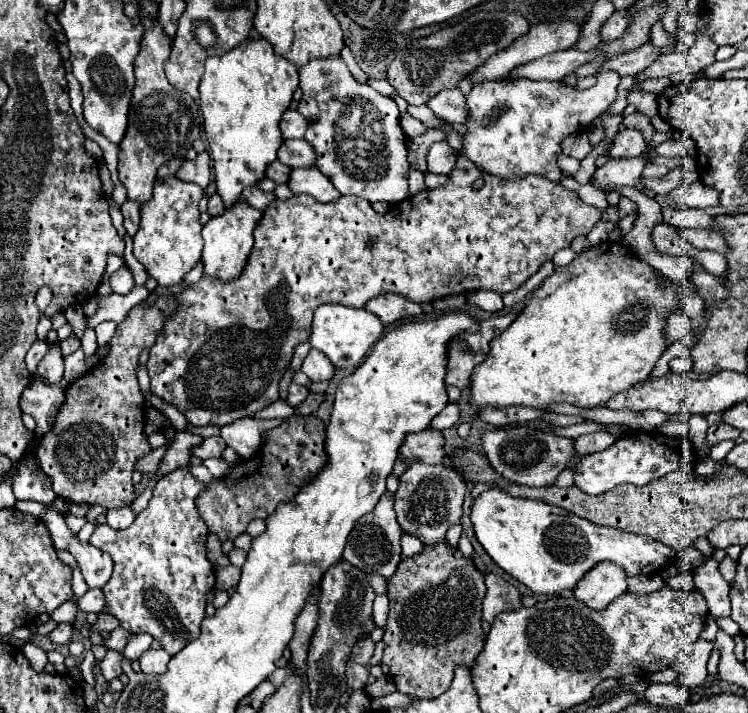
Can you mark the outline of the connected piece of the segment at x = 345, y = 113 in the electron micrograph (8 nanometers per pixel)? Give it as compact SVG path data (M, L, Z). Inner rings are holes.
M340 56L310 60L298 68L302 100L298 112L308 120L304 140L316 152L316 168L330 178L340 194L354 194L368 202L398 204L408 194L408 148L400 128L396 102L368 84L352 78Z

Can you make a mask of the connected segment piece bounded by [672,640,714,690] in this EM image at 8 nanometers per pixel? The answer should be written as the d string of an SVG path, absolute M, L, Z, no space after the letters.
M696 640L690 654L680 654L674 660L672 666L678 670L682 686L686 686L688 690L694 690L706 680L706 676L708 676L706 664L708 664L708 658L710 658L712 650L714 650L712 642Z

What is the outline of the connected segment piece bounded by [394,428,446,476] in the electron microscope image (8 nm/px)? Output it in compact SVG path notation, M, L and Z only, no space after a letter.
M426 428L418 434L406 436L404 444L398 450L398 460L394 464L394 474L402 476L402 472L412 462L426 462L426 464L440 464L444 460L444 436L440 430Z

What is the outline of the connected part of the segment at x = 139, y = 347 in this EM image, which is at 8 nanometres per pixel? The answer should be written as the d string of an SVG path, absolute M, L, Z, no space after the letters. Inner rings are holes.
M160 296L152 306L138 304L130 310L126 320L118 324L114 338L110 340L110 350L104 360L100 360L90 372L82 374L78 380L74 380L66 390L66 404L60 408L56 422L52 430L42 438L40 446L36 448L36 458L40 462L40 468L46 476L52 480L54 492L76 504L100 504L106 508L124 508L130 506L134 496L132 486L132 472L134 464L152 452L146 434L144 434L144 396L140 392L138 380L136 380L136 366L138 356L144 348L150 348L156 342L156 336L164 324L164 320L174 314L176 300L172 296Z

